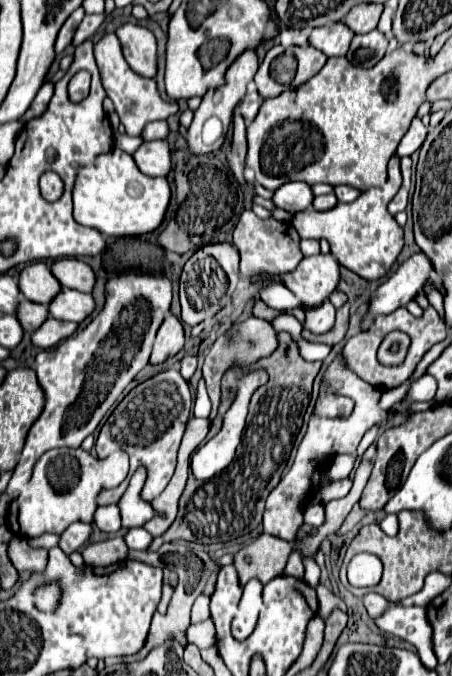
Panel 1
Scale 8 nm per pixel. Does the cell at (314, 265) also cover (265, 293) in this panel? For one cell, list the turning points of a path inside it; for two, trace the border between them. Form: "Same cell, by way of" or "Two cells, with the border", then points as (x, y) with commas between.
Two cells, with the border (263, 284), (280, 282), (281, 284), (284, 284), (295, 296), (297, 296), (301, 304), (306, 305)

